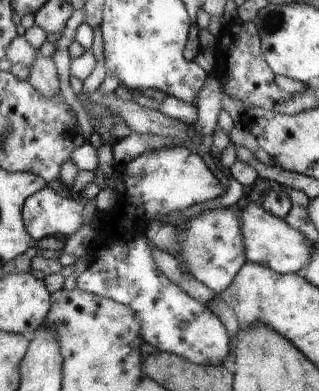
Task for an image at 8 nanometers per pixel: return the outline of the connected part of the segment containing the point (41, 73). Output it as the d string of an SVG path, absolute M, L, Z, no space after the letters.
M39 48L35 49L35 58L29 68L31 85L43 92L43 96L59 96L59 77L57 67L50 56L44 56Z

